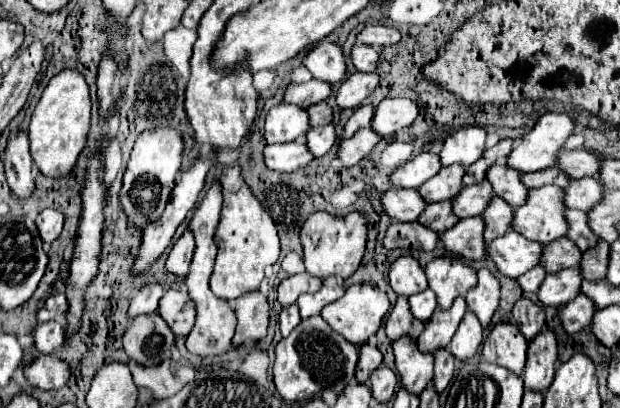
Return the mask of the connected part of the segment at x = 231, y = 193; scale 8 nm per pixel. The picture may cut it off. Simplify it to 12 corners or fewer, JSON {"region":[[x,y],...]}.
{"region":[[216,162],[222,214],[210,288],[258,290],[280,254],[274,220],[238,162]]}

